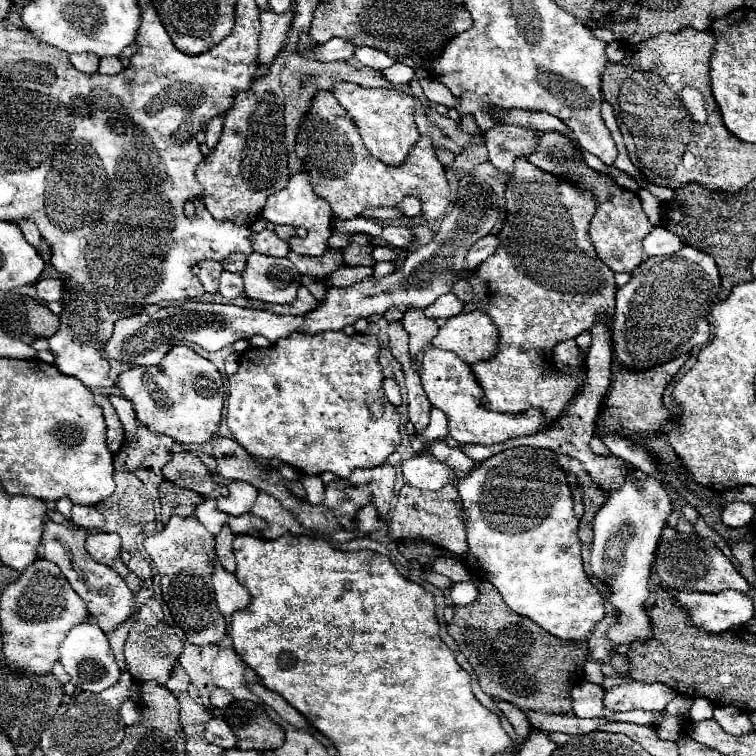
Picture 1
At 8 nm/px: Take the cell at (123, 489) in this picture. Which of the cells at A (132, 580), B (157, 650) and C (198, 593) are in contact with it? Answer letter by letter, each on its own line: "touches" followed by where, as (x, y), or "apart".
A: touches (115, 533)
B: apart
C: touches (153, 534)

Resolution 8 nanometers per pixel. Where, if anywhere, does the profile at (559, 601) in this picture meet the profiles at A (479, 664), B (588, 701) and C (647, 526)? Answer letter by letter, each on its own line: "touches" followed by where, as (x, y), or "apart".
A: touches (528, 617)
B: apart
C: touches (595, 625)

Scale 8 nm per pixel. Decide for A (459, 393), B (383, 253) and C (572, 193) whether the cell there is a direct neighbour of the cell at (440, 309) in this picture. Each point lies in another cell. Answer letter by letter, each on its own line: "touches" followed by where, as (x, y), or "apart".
A: apart
B: apart
C: touches (457, 297)

